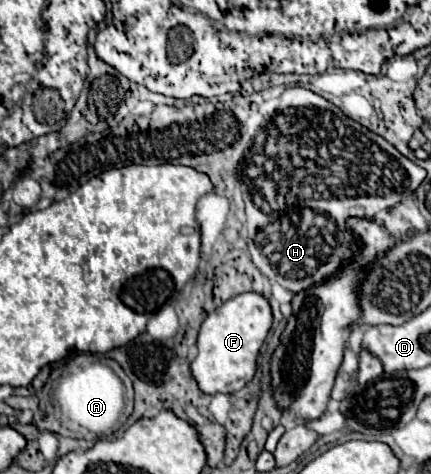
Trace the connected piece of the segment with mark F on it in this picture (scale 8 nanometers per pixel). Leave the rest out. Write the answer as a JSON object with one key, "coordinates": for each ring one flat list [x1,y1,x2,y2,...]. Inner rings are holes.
{"coordinates":[[244,292,224,302,204,320,198,334,198,356,190,364,198,388,204,394,236,392,246,386,256,374,258,352,272,326,272,308,262,294]]}

